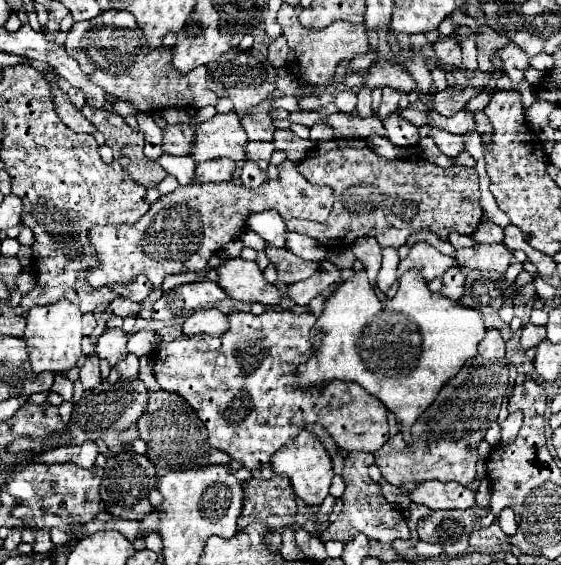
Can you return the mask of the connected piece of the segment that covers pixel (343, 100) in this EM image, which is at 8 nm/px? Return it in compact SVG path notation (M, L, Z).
M341 91L341 93L335 95L335 105L337 105L337 109L353 109L353 107L355 107L353 103L357 103L355 91Z

